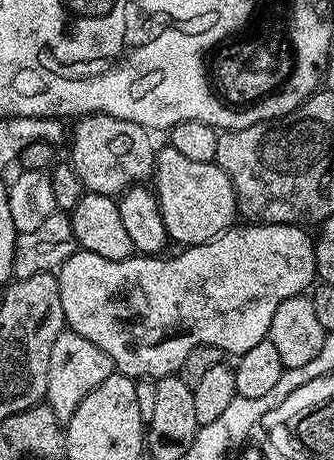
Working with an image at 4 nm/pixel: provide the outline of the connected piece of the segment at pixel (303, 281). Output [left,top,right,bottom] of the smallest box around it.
[56,223,317,381]

